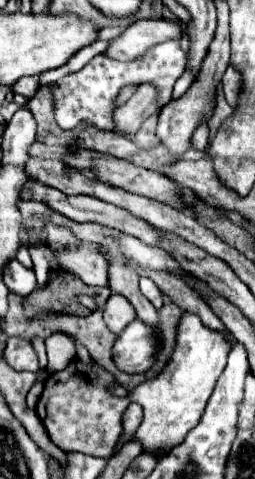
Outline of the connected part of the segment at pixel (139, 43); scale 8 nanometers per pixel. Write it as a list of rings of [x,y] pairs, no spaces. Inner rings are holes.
[[[142,19],[126,29],[124,35],[110,41],[110,49],[106,51],[112,59],[132,61],[142,55],[156,43],[164,43],[168,39],[180,39],[182,27],[180,23],[166,19]]]

